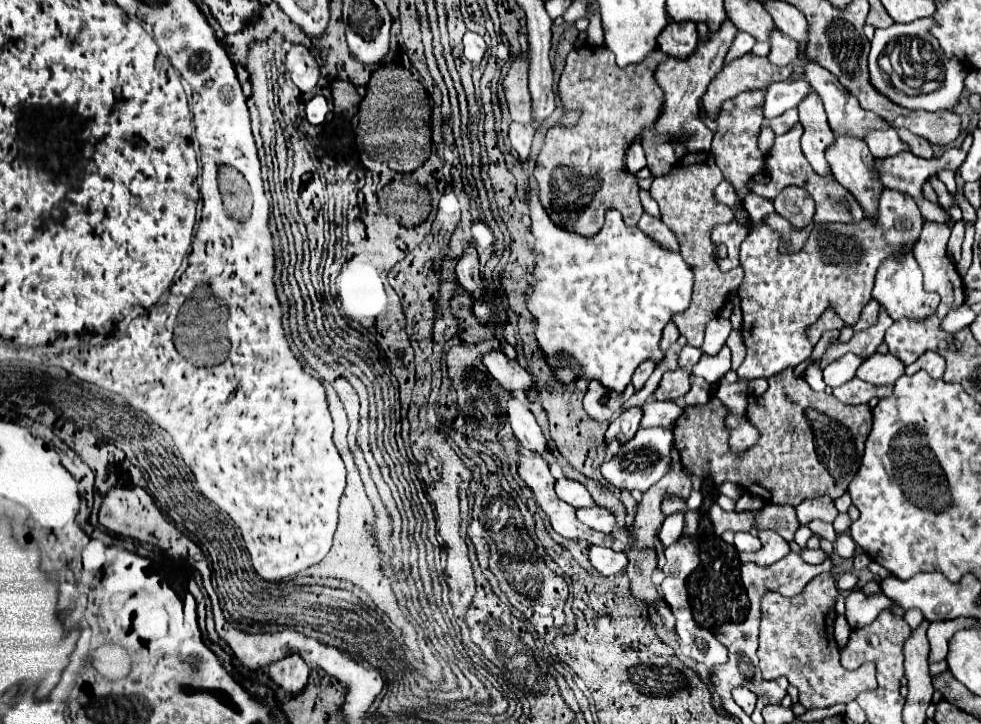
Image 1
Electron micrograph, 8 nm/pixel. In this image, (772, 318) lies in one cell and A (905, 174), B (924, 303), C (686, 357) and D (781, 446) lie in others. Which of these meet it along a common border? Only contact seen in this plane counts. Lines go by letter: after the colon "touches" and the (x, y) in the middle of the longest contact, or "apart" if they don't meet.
A: touches (910, 197)
B: touches (882, 262)
C: apart
D: touches (745, 418)

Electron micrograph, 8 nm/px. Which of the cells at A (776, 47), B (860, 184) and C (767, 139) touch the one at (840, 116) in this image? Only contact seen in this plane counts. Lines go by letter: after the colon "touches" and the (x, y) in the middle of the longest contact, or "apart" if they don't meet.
A: touches (797, 52)
B: touches (849, 134)
C: apart

